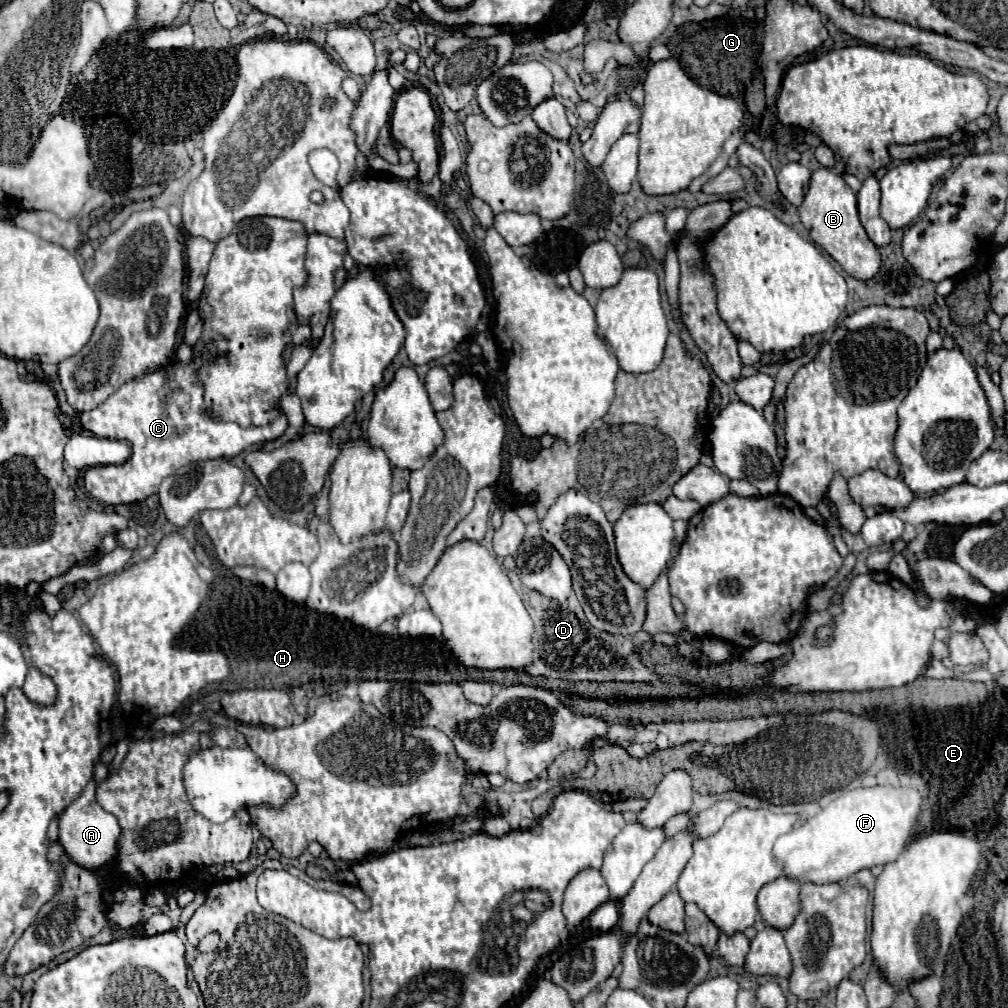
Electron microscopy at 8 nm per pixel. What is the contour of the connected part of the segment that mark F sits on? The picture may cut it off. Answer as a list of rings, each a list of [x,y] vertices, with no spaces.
[[[870,787],[844,791],[802,827],[780,835],[774,859],[784,865],[788,879],[810,883],[838,883],[850,875],[892,863],[910,841],[922,799],[914,789]]]

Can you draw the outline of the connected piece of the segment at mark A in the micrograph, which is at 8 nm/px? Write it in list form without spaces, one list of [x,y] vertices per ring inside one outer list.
[[[96,779],[88,783],[88,787],[82,791],[82,795],[70,807],[64,809],[64,813],[60,815],[60,835],[58,835],[58,841],[62,843],[68,857],[76,865],[80,865],[88,871],[98,871],[100,867],[116,861],[118,839],[122,833],[118,819],[112,813],[106,813],[98,805],[94,791],[96,791]]]

